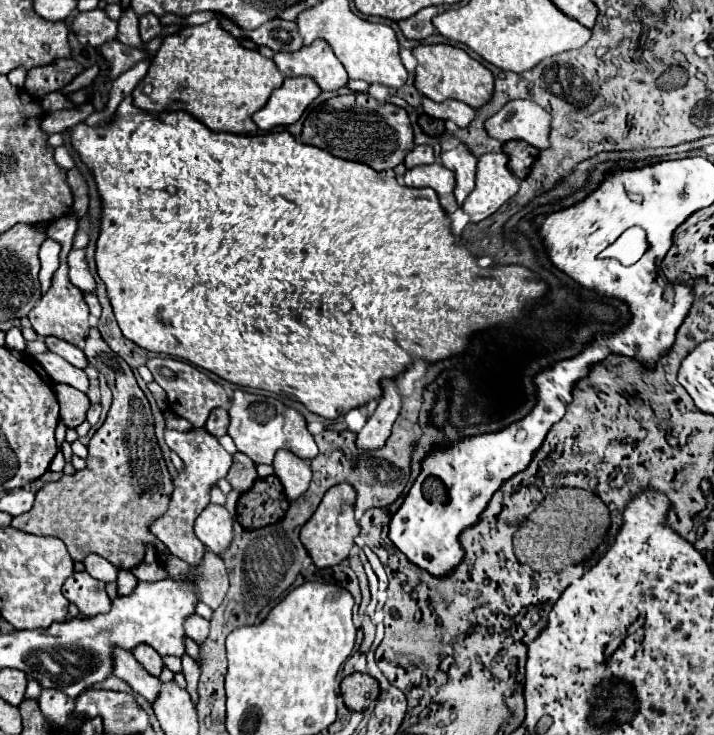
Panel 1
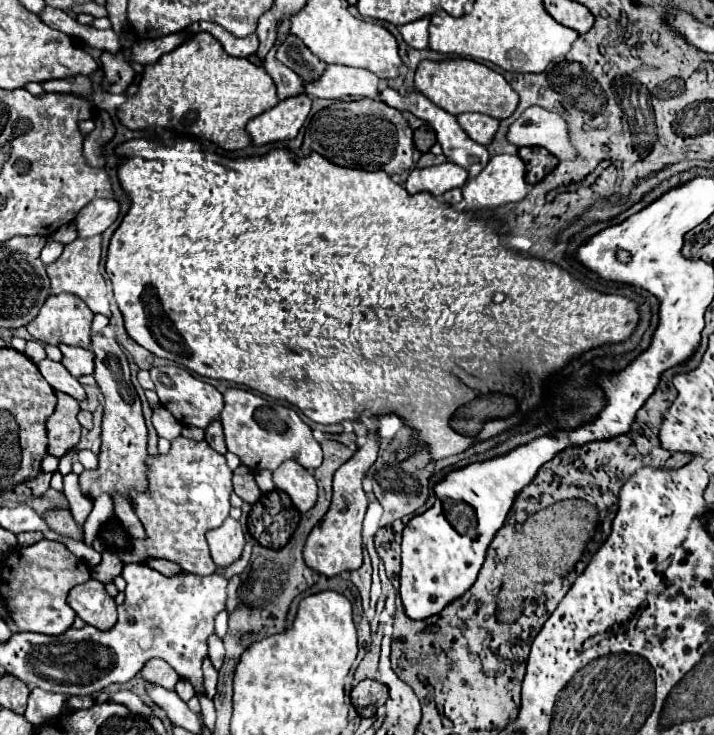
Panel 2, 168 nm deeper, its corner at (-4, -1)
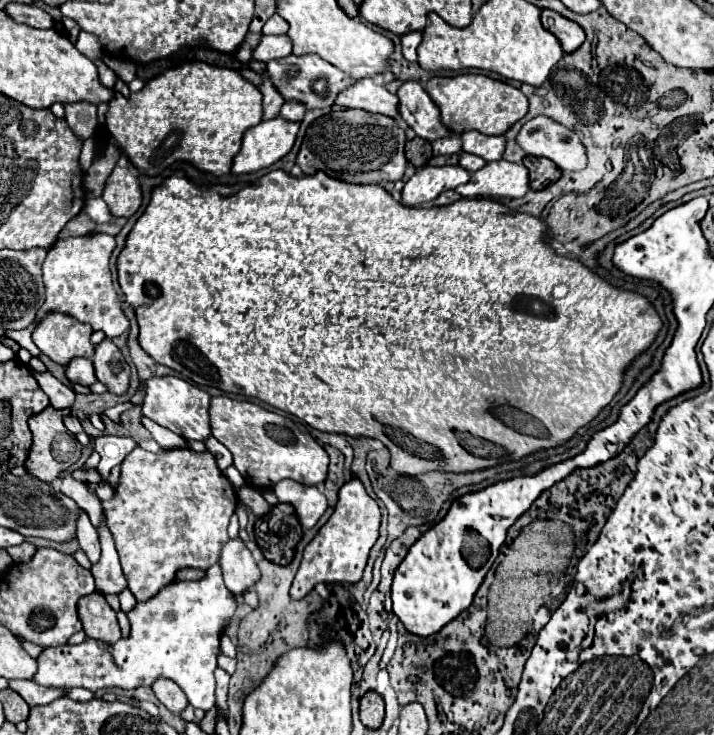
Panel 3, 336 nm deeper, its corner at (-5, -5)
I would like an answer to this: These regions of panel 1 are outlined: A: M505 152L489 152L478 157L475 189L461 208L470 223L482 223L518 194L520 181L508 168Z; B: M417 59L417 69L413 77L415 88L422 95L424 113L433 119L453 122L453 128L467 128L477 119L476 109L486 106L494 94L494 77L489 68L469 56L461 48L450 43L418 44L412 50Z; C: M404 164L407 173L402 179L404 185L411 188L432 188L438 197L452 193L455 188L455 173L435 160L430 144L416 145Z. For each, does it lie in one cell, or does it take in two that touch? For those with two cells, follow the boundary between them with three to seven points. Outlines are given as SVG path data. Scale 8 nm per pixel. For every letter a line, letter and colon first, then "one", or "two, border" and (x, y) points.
A: one
B: two, border (422, 97), (426, 96), (435, 101), (449, 98), (459, 99), (475, 109)
C: two, border (435, 161), (421, 165), (407, 169)

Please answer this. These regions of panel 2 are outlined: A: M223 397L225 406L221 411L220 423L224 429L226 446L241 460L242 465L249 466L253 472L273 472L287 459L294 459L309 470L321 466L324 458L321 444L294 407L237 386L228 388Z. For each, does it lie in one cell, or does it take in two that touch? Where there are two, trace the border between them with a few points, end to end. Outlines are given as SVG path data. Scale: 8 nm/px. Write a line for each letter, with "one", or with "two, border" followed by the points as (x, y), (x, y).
A: one

